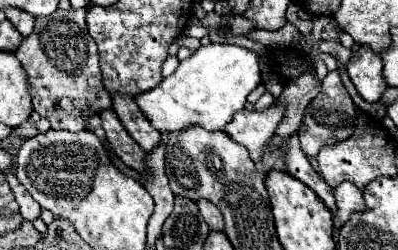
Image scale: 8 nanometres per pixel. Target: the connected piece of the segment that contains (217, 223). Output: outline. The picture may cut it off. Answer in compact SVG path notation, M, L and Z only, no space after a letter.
M206 199L196 201L196 205L198 205L198 209L200 209L202 217L208 221L208 225L210 225L210 229L212 229L212 231L222 231L222 229L224 229L222 213L218 211L218 207L216 207L216 205L212 205L212 203L210 203L210 201L206 201Z

